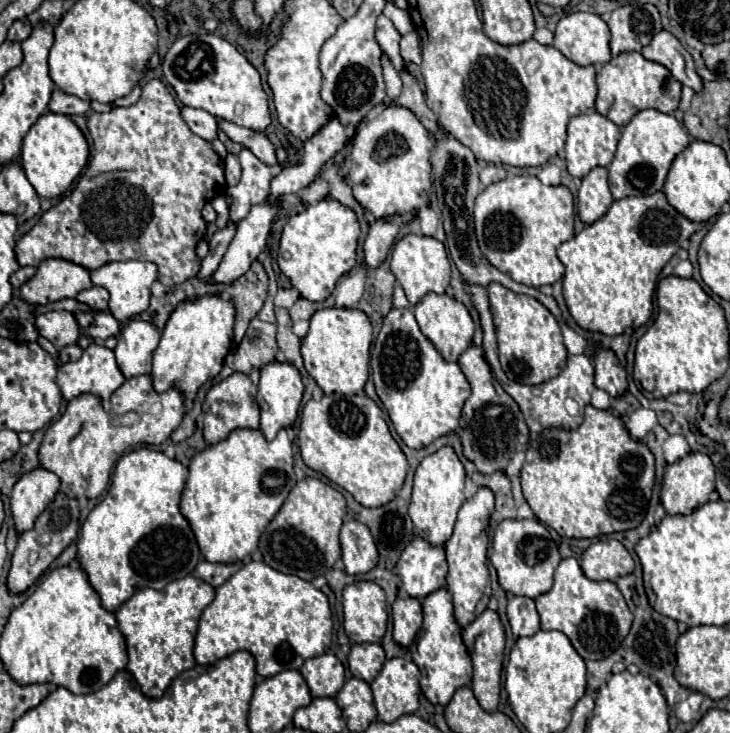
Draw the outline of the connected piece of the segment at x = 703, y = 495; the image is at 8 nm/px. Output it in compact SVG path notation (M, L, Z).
M690 453L664 471L660 503L668 515L690 515L714 491L714 465L704 453Z

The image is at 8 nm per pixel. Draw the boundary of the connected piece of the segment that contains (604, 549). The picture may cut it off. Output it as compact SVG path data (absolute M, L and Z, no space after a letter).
M600 537L582 553L580 567L592 581L616 581L618 577L632 573L634 561L620 541Z

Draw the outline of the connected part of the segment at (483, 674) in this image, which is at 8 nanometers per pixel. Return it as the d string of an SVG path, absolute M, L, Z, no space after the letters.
M486 609L480 617L476 617L468 627L462 629L462 641L470 651L470 659L474 667L474 679L472 679L474 697L478 699L484 711L494 713L498 709L500 675L502 675L502 659L504 659L504 627L500 623L498 613Z

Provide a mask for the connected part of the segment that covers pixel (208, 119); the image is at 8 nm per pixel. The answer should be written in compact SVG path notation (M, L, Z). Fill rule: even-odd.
M182 107L182 117L188 123L188 127L200 135L202 139L206 139L208 143L212 143L214 139L218 139L218 125L216 125L216 117L210 115L204 109L194 109L194 107Z

